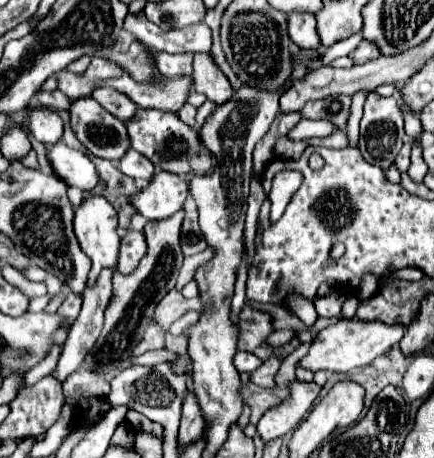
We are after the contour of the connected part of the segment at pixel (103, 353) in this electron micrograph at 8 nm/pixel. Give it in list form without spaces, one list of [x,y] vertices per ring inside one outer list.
[[[183,211],[167,219],[145,225],[143,233],[147,241],[147,253],[133,273],[113,275],[113,295],[105,309],[103,331],[83,363],[87,369],[101,373],[101,375],[113,371],[121,361],[131,357],[135,345],[143,339],[143,333],[153,319],[155,305],[175,287],[179,269],[183,263],[183,253],[179,247],[179,225],[181,223],[183,223]]]

